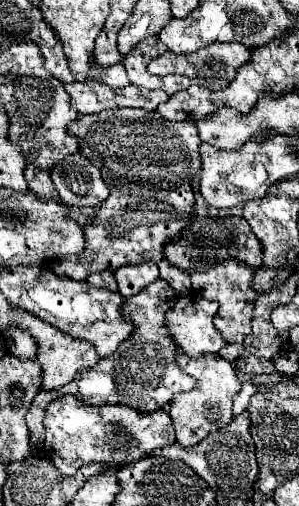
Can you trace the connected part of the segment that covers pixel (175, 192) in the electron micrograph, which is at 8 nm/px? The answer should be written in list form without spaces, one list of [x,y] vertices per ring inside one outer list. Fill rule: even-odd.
[[[107,109],[93,115],[79,115],[67,127],[71,137],[77,137],[79,153],[97,163],[103,181],[109,185],[109,199],[101,203],[95,213],[95,219],[85,227],[87,247],[81,255],[71,255],[61,261],[55,261],[51,267],[57,275],[71,277],[75,281],[85,281],[87,275],[97,271],[117,271],[123,265],[141,263],[153,259],[155,263],[169,265],[163,259],[165,239],[173,239],[179,229],[187,227],[187,215],[195,215],[195,199],[191,179],[201,171],[199,161],[199,133],[195,123],[171,123],[159,115],[147,113],[143,109]]]

